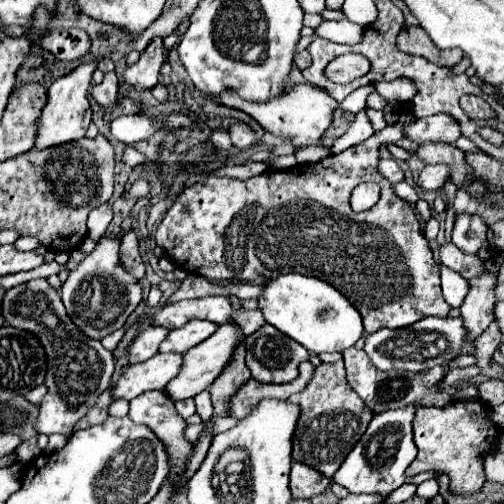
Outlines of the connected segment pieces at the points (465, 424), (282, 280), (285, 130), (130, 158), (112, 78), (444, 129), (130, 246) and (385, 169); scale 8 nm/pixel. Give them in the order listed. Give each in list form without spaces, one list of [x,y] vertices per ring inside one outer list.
[[[480,400],[452,402],[448,408],[418,408],[412,426],[418,456],[406,470],[408,478],[426,470],[440,470],[450,476],[454,492],[464,494],[480,490],[480,484],[486,480],[482,460],[492,452],[494,440],[500,434],[488,420],[488,408]]]
[[[296,272],[268,280],[262,296],[258,298],[258,308],[268,324],[298,344],[304,344],[304,348],[312,354],[344,352],[364,334],[360,312],[334,286]]]
[[[294,84],[290,88],[290,92],[284,90],[266,102],[248,102],[248,100],[242,100],[240,96],[236,96],[236,92],[226,90],[226,92],[212,96],[212,100],[226,108],[236,108],[236,110],[246,112],[266,132],[276,134],[284,142],[294,144],[294,148],[296,148],[294,156],[296,156],[298,164],[316,164],[316,162],[322,162],[326,156],[330,156],[330,150],[322,144],[322,136],[328,130],[328,126],[332,124],[332,116],[334,116],[334,110],[338,108],[338,102],[322,88],[316,88],[310,84]]]
[[[128,148],[124,151],[122,161],[125,164],[134,167],[137,165],[144,164],[147,161],[147,159],[143,154],[138,152],[136,149]]]
[[[108,72],[104,76],[104,82],[92,88],[92,98],[98,102],[98,106],[112,106],[116,102],[116,92],[118,92],[118,76],[116,72]]]
[[[434,114],[434,116],[426,116],[422,120],[408,124],[408,128],[404,128],[404,136],[408,140],[416,142],[418,146],[422,146],[426,142],[452,144],[460,138],[460,126],[456,124],[456,120],[452,116]]]
[[[134,230],[122,236],[122,264],[130,272],[134,272],[136,278],[144,278],[144,262],[138,252],[138,236]]]
[[[381,159],[378,169],[380,173],[392,184],[396,184],[404,179],[404,172],[394,159]]]

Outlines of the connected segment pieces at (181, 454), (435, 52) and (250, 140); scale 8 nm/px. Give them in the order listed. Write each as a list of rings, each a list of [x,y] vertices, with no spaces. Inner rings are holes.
[[[144,392],[136,398],[130,400],[130,412],[128,412],[130,420],[134,420],[136,424],[144,424],[148,426],[158,440],[162,440],[162,444],[166,444],[166,452],[170,456],[170,468],[168,468],[168,480],[174,484],[174,490],[180,494],[186,490],[186,474],[184,474],[184,464],[188,462],[188,456],[192,452],[192,442],[188,442],[184,438],[184,428],[186,428],[186,420],[178,416],[174,402],[168,400],[168,396],[164,396],[164,392]]]
[[[404,26],[398,34],[398,50],[406,52],[406,54],[414,54],[414,56],[422,56],[426,60],[432,62],[460,62],[462,60],[462,52],[460,48],[452,48],[452,50],[440,50],[436,48],[436,44],[428,38],[426,30],[420,26]]]
[[[242,122],[230,124],[230,126],[228,126],[228,134],[230,134],[232,144],[234,144],[236,148],[240,148],[240,150],[244,150],[244,148],[248,148],[248,146],[252,146],[252,144],[256,142],[256,136],[254,136],[254,132],[250,130],[250,126],[246,126],[246,124],[242,124]]]

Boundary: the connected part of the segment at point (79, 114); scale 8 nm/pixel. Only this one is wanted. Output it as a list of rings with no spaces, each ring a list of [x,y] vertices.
[[[96,62],[94,64],[82,64],[72,74],[50,84],[48,102],[40,114],[40,120],[38,120],[38,134],[36,134],[36,142],[34,142],[36,150],[46,150],[46,148],[74,142],[74,140],[80,140],[86,136],[90,118],[92,118],[86,94],[90,90],[94,70],[96,70]]]

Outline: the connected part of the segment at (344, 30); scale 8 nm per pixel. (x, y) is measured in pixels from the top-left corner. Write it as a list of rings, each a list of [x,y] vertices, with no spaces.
[[[346,18],[322,22],[314,28],[314,32],[320,38],[326,38],[330,42],[340,42],[340,44],[356,44],[362,38],[362,26],[358,26]]]

